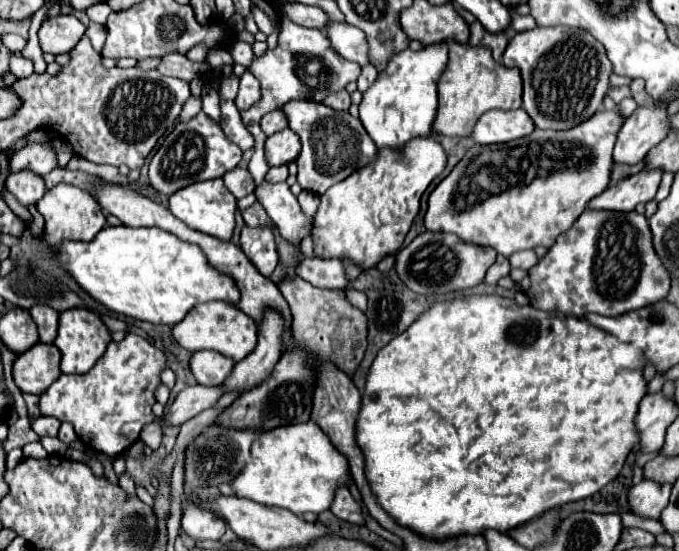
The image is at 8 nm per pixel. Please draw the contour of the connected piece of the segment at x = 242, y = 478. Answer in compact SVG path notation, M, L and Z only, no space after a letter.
M308 421L308 423L276 427L276 429L260 433L260 437L252 443L250 459L246 461L244 469L230 481L230 487L236 497L246 497L256 503L270 505L270 507L282 507L282 509L292 511L294 515L304 515L304 513L326 511L334 499L334 489L340 483L348 483L346 457L334 449L334 445L320 431L320 427L316 427L316 423Z

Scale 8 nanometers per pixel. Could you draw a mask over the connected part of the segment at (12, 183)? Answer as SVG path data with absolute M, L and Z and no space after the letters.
M20 171L20 173L10 173L8 179L6 179L6 189L24 205L24 207L30 207L30 205L36 205L44 193L46 193L46 187L44 187L44 181L30 173L30 171Z

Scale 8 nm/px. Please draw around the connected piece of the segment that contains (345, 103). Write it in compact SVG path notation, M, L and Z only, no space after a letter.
M342 89L340 93L330 93L322 103L328 105L328 107L332 107L332 109L338 109L338 111L348 111L348 107L350 107L350 95L348 95L346 89Z

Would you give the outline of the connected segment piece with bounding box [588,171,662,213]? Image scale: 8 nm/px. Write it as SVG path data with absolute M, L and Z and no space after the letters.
M640 171L628 179L618 181L616 185L608 187L604 193L590 201L590 209L594 211L620 211L630 213L636 209L638 203L648 203L656 197L660 185L660 171Z

